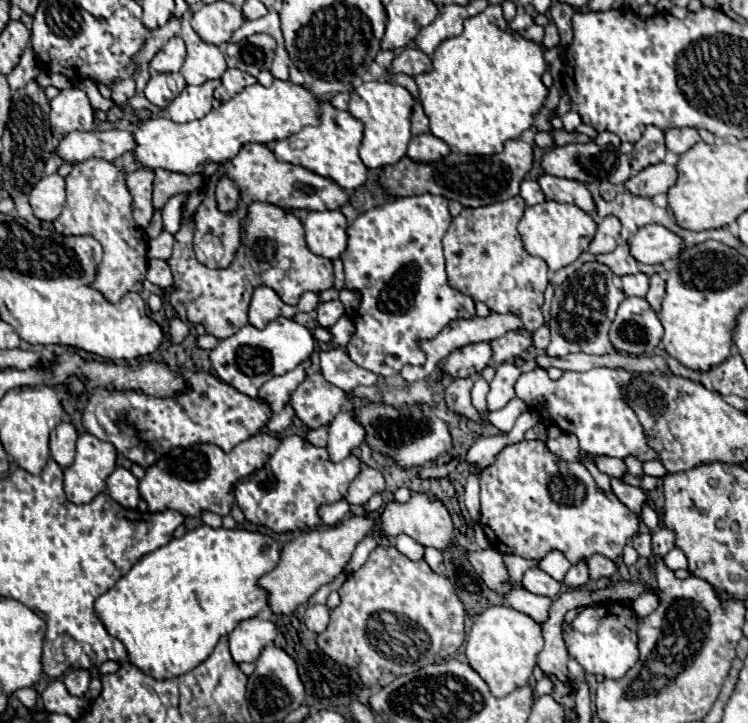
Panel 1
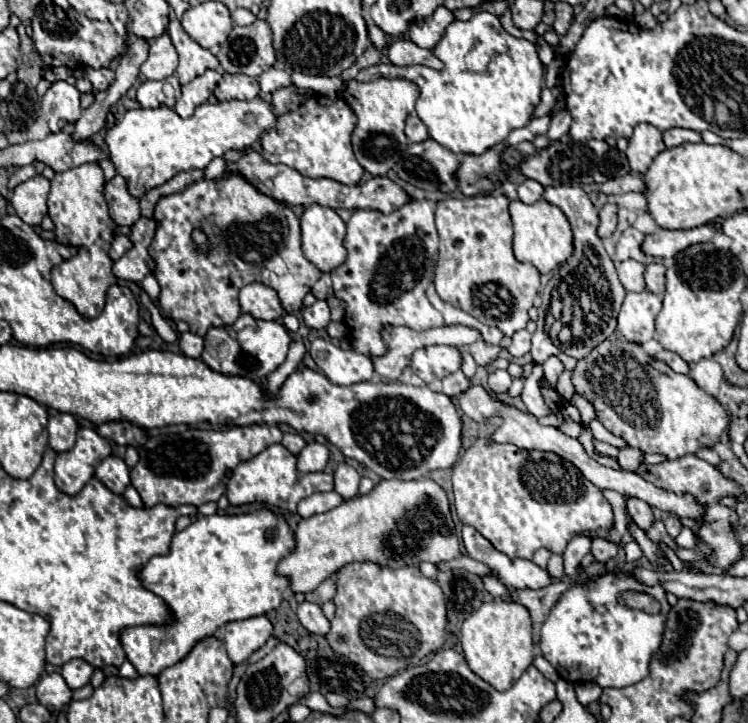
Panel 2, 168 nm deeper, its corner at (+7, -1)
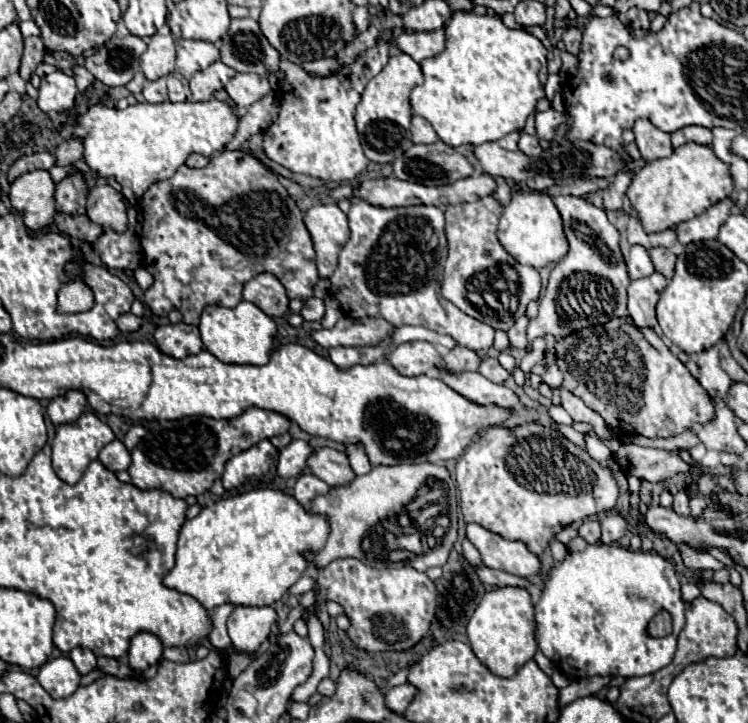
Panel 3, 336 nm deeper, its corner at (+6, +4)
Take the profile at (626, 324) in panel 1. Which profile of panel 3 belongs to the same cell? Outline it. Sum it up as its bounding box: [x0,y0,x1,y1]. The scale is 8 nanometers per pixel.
[628,272,668,328]

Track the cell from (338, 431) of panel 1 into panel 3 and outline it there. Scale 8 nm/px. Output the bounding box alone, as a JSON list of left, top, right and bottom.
[276,440,310,478]

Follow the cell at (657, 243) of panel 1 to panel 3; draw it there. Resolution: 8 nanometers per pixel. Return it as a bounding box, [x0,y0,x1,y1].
[676,198,732,244]

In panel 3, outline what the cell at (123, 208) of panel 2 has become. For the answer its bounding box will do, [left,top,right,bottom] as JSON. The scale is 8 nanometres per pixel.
[86,184,128,232]

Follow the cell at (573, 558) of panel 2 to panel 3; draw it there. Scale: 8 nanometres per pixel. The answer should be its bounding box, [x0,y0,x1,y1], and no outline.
[578,520,600,542]

